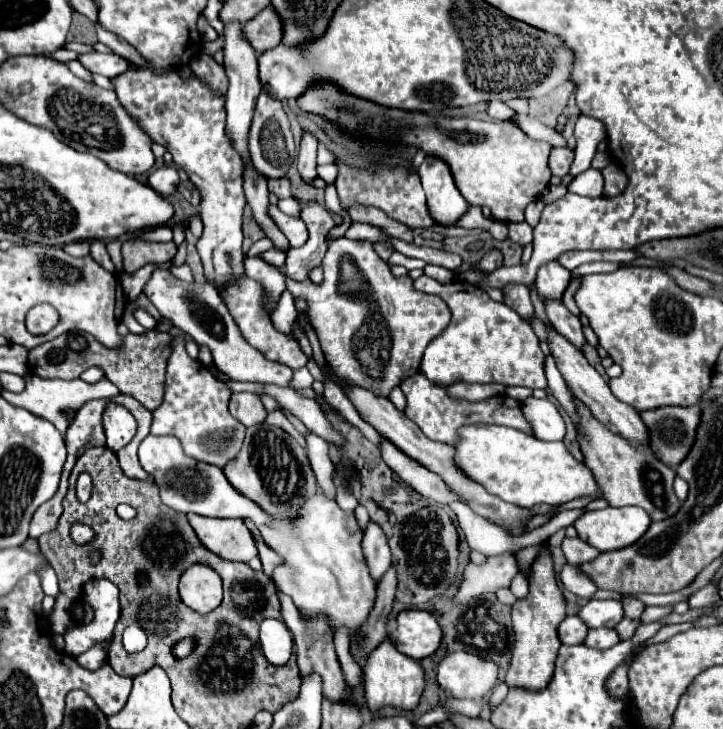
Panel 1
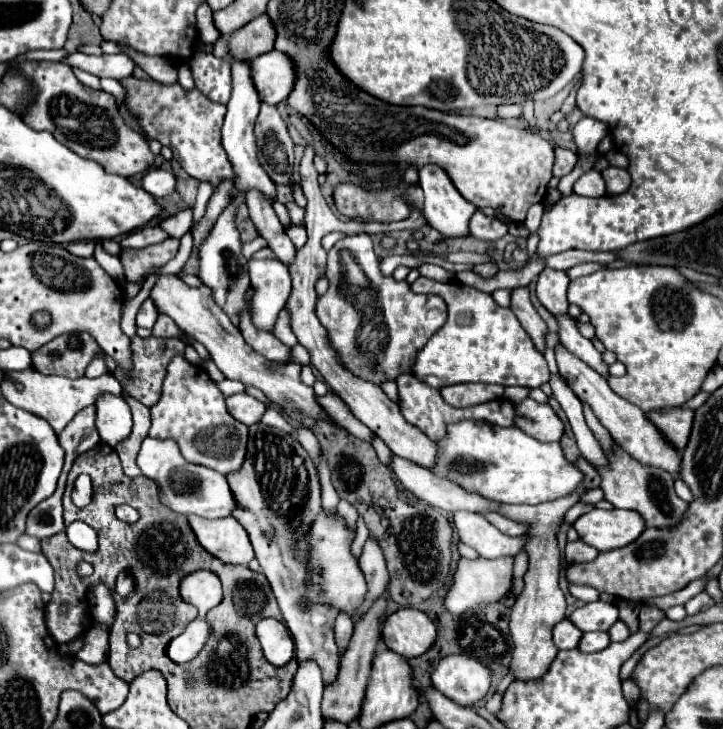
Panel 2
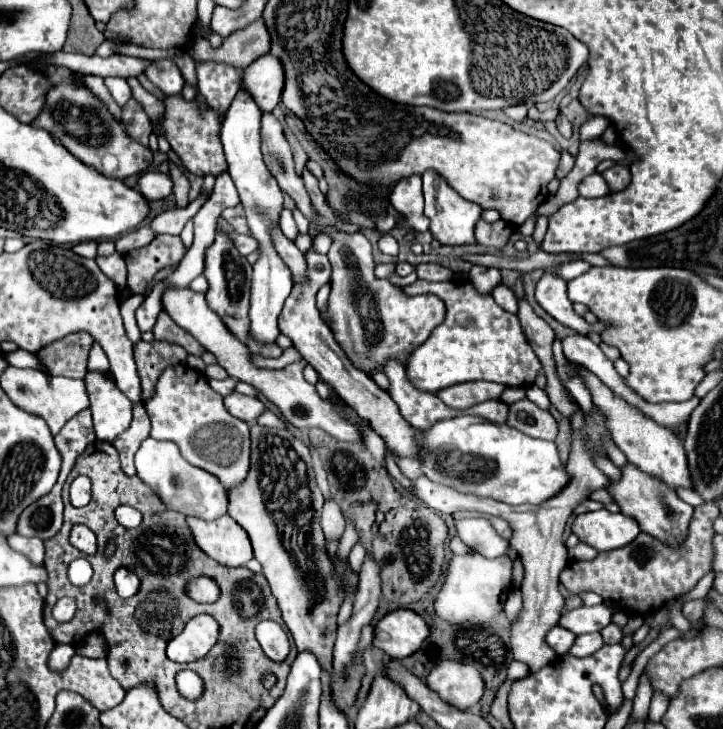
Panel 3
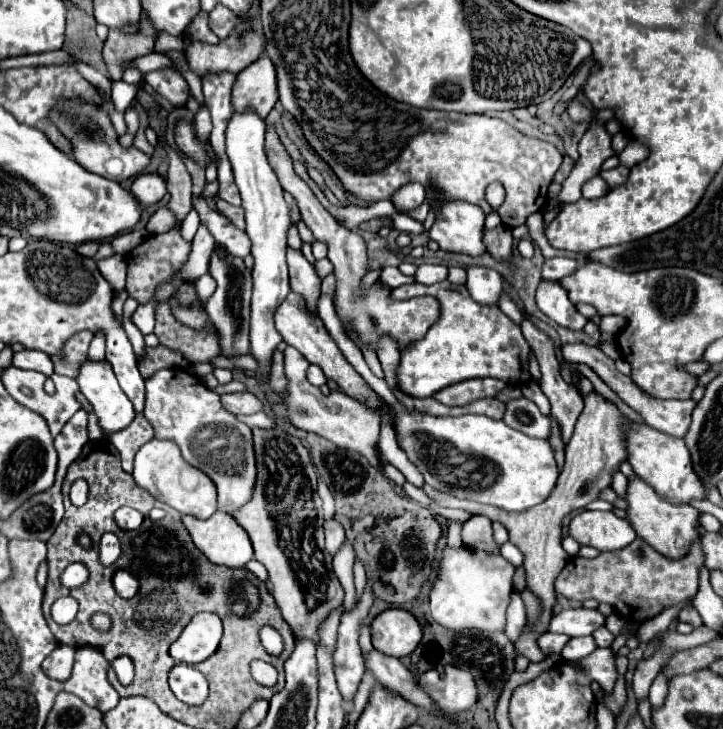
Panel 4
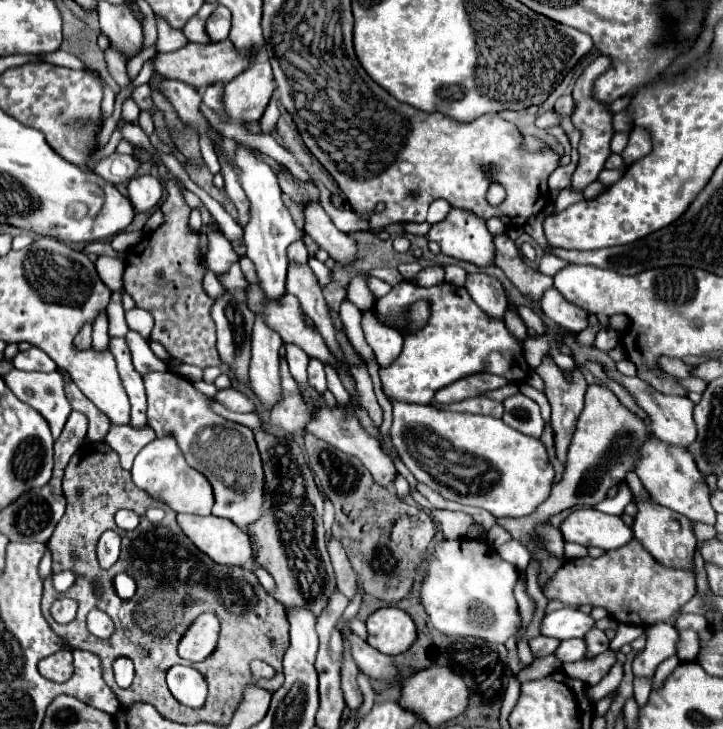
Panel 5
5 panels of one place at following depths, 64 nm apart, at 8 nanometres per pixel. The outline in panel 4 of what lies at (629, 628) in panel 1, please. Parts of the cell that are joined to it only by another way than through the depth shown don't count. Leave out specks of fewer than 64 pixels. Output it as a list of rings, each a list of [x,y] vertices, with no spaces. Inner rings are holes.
[[[602,626],[602,628],[598,628],[598,630],[594,632],[594,640],[598,642],[600,648],[602,648],[602,646],[610,646],[610,644],[614,642],[614,634],[612,634],[606,626]]]

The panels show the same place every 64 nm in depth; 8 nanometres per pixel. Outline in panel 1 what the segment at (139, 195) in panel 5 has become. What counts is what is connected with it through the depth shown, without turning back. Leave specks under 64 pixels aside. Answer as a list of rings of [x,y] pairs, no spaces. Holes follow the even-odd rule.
[[[162,166],[158,170],[154,170],[148,176],[148,186],[158,190],[162,196],[170,196],[176,192],[180,178],[178,178],[178,170],[174,166]]]

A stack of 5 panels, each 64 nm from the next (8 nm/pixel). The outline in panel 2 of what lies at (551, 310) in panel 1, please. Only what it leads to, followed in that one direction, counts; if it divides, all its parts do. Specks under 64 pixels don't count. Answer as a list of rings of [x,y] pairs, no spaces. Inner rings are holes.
[[[558,314],[554,316],[558,322],[558,336],[560,342],[578,358],[582,358],[586,364],[590,364],[598,374],[602,374],[604,378],[608,378],[608,366],[602,360],[602,354],[592,346],[592,342],[588,338],[584,338],[578,332],[578,322],[574,322],[576,318],[568,316],[568,314]]]

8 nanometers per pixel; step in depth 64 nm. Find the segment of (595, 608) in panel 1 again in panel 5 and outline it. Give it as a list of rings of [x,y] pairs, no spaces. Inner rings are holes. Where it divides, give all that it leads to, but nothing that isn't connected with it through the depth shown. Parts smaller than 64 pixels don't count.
[[[562,608],[544,616],[542,634],[558,640],[582,638],[586,632],[594,628],[594,624],[596,620],[590,614],[580,612],[578,608]]]

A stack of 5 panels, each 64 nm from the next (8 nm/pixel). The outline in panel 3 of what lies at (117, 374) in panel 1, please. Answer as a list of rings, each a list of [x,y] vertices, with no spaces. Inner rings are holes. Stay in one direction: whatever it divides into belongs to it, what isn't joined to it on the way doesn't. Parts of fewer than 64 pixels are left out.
[[[74,332],[44,346],[40,352],[36,352],[36,356],[52,376],[58,374],[68,378],[82,378],[86,374],[86,362],[92,344],[94,338],[90,338],[90,334]],[[140,340],[134,344],[134,358],[142,386],[142,402],[152,398],[156,390],[156,382],[164,372],[164,368],[178,362],[186,364],[186,356],[188,352],[182,346],[164,340],[154,340],[154,342]]]

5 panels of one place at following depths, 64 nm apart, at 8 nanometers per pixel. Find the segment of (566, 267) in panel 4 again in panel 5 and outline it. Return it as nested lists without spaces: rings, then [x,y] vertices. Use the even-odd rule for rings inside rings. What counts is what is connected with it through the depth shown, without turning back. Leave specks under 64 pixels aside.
[[[544,254],[542,260],[540,260],[540,272],[546,274],[546,276],[554,276],[556,272],[560,272],[562,268],[566,268],[570,262],[560,258],[560,256],[554,256],[554,254]]]

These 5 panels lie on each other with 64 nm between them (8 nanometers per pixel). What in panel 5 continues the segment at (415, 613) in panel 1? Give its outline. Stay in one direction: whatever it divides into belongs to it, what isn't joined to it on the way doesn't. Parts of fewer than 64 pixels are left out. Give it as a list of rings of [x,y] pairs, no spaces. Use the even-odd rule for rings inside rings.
[[[380,608],[368,620],[368,644],[382,654],[404,654],[416,640],[416,624],[400,608]]]

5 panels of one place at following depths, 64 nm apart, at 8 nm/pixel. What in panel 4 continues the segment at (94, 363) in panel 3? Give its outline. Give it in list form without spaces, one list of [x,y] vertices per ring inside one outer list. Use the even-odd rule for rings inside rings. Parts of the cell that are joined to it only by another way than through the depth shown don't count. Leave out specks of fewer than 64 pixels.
[[[96,334],[92,344],[90,344],[90,350],[88,350],[88,358],[92,362],[100,362],[104,360],[104,334]]]

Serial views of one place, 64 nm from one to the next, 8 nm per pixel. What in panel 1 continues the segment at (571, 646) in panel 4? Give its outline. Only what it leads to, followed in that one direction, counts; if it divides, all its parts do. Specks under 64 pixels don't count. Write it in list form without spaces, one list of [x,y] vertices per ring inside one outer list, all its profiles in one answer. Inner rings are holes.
[[[592,628],[590,634],[586,636],[586,646],[594,646],[594,648],[612,648],[620,642],[620,636],[614,628]]]

